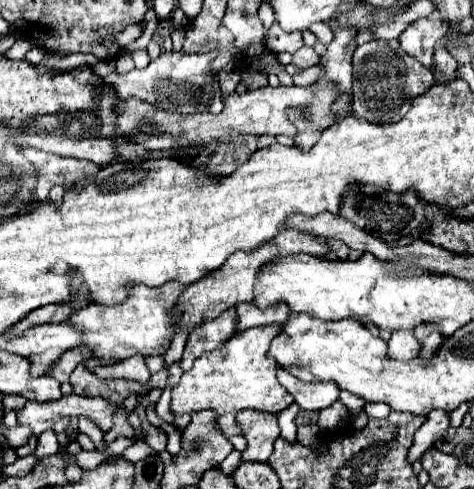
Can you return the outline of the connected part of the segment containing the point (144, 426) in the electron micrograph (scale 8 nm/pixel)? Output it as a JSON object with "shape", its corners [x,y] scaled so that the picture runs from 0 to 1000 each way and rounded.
{"shape":[[[297,830],[285,834],[285,847],[293,851],[297,859],[297,879],[302,879],[302,892],[306,892],[306,904],[327,920],[327,924],[344,924],[348,920],[348,908],[352,908],[352,888],[327,871],[319,871],[319,863],[310,859],[306,851],[306,838]]]}

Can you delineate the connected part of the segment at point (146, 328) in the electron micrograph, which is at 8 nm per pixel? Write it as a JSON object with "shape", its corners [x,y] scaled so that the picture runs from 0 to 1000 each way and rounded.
{"shape":[[[348,577],[335,589],[285,589],[272,593],[272,605],[259,622],[222,626],[192,618],[171,634],[150,638],[141,658],[175,679],[171,708],[188,712],[192,728],[209,732],[213,744],[238,744],[285,724],[306,732],[344,728],[369,683],[369,654],[357,646],[357,638],[369,634],[386,589],[390,585],[373,577]]]}

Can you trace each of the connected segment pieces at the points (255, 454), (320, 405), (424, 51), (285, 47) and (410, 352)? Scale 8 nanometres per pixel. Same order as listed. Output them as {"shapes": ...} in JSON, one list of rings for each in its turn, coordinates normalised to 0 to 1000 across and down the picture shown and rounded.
{"shapes":[[[[513,838],[500,851],[500,867],[513,875],[521,916],[508,924],[513,945],[563,945],[576,924],[576,904],[589,896],[584,851],[563,843]]],[[[597,753],[584,761],[584,777],[593,781],[593,789],[601,789],[618,806],[622,822],[639,838],[673,843],[698,830],[715,814],[715,793],[698,777],[694,781],[635,781],[631,773],[622,773],[614,761]]],[[[909,25],[901,37],[876,41],[846,74],[842,90],[846,98],[880,119],[897,139],[909,139],[914,131],[914,94],[935,74],[935,41],[926,37],[926,25]]],[[[576,49],[572,61],[559,65],[559,98],[589,110],[589,106],[627,106],[631,98],[639,94],[639,78],[635,78],[635,65],[618,65],[618,70],[605,70],[589,57],[589,49]]],[[[829,679],[816,695],[816,728],[825,736],[867,736],[884,724],[884,699],[871,679]]]]}

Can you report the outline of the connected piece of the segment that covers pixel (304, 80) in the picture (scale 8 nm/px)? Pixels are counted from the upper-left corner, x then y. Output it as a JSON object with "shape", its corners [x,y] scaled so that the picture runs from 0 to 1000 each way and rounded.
{"shape":[[[669,133],[635,143],[616,157],[618,172],[629,178],[646,178],[658,174],[662,168],[667,168],[677,147],[677,137]]]}

